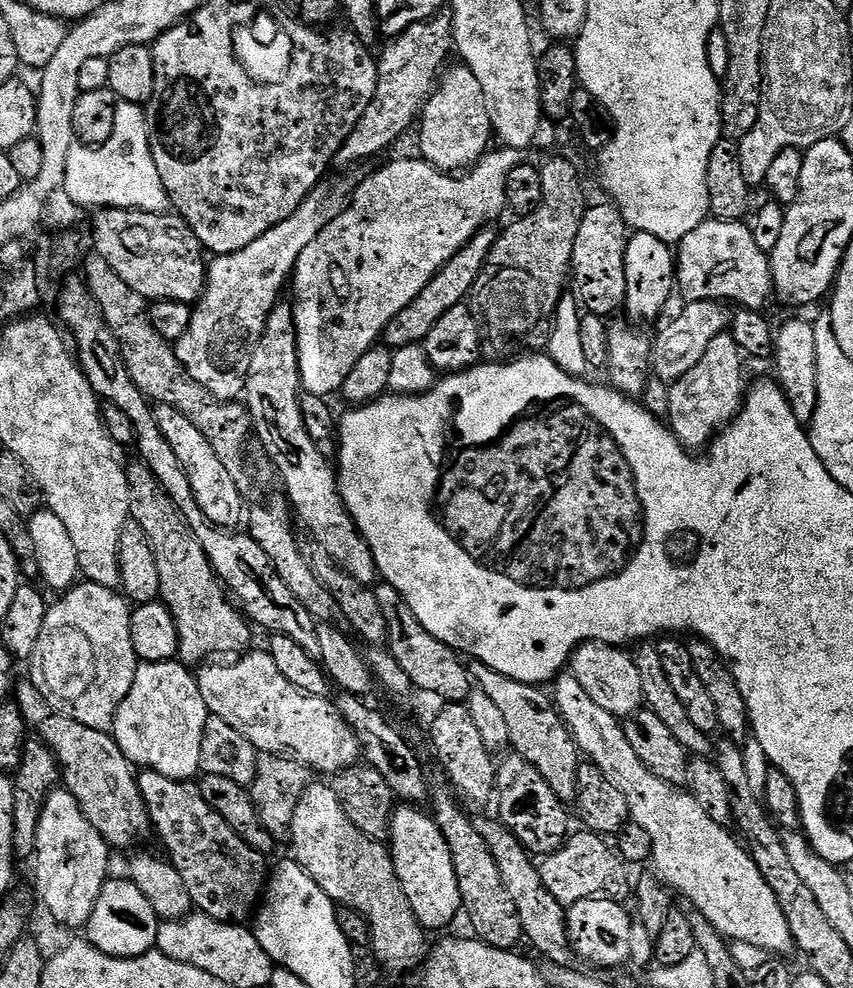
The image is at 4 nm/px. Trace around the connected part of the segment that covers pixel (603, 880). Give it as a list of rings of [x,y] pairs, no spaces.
[[[591,830],[573,831],[565,840],[564,845],[549,856],[539,861],[542,886],[554,894],[559,904],[571,906],[583,900],[604,898],[631,897],[634,892],[634,884],[628,881],[629,865],[624,863],[620,853],[611,843],[608,844],[603,835]]]

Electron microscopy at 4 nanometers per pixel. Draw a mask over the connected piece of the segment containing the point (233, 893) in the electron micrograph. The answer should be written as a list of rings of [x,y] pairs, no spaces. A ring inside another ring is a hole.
[[[147,770],[141,771],[138,779],[155,835],[157,837],[160,835],[165,848],[163,851],[170,857],[178,874],[182,874],[186,890],[190,890],[193,909],[220,923],[247,925],[253,919],[266,891],[270,864],[264,861],[267,860],[265,853],[251,848],[234,830],[230,830],[230,826],[226,826],[226,818],[222,818],[222,814],[213,812],[210,806],[206,806],[206,798],[202,798],[199,783],[166,778],[166,774]]]

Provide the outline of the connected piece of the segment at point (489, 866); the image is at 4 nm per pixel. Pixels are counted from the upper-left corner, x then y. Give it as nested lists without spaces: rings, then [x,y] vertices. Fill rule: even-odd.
[[[447,787],[444,788],[431,789],[430,815],[438,830],[442,830],[446,846],[450,846],[463,915],[468,915],[468,920],[476,931],[473,932],[475,939],[495,948],[515,949],[516,943],[524,936],[524,927],[518,918],[518,906],[514,906],[514,898],[510,898],[506,886],[502,883],[502,874],[498,874],[498,862],[494,862],[494,854],[490,854],[490,846],[486,846],[486,838],[478,834],[476,820],[468,817],[456,805],[457,797]]]

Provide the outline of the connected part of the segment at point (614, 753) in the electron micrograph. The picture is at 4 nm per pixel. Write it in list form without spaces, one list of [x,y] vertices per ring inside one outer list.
[[[571,674],[557,676],[551,685],[550,696],[557,712],[564,719],[564,725],[570,730],[577,748],[595,768],[602,770],[604,777],[615,788],[622,790],[628,803],[631,823],[642,826],[642,830],[650,834],[651,863],[656,864],[655,871],[669,889],[677,893],[680,891],[692,903],[691,907],[701,912],[729,941],[750,942],[752,946],[758,946],[764,952],[775,954],[780,958],[788,958],[796,948],[794,938],[790,934],[790,922],[786,922],[786,914],[782,914],[782,906],[778,906],[778,898],[774,890],[770,890],[766,878],[762,878],[762,870],[758,870],[747,847],[735,835],[732,837],[727,827],[714,822],[710,815],[698,806],[691,791],[662,782],[658,774],[650,774],[650,770],[642,766],[638,754],[634,754],[630,742],[626,742],[621,721],[614,714],[610,714],[610,710],[602,710],[602,706],[598,706],[594,698],[590,698],[590,694],[582,690],[582,685],[579,684],[576,676]]]

